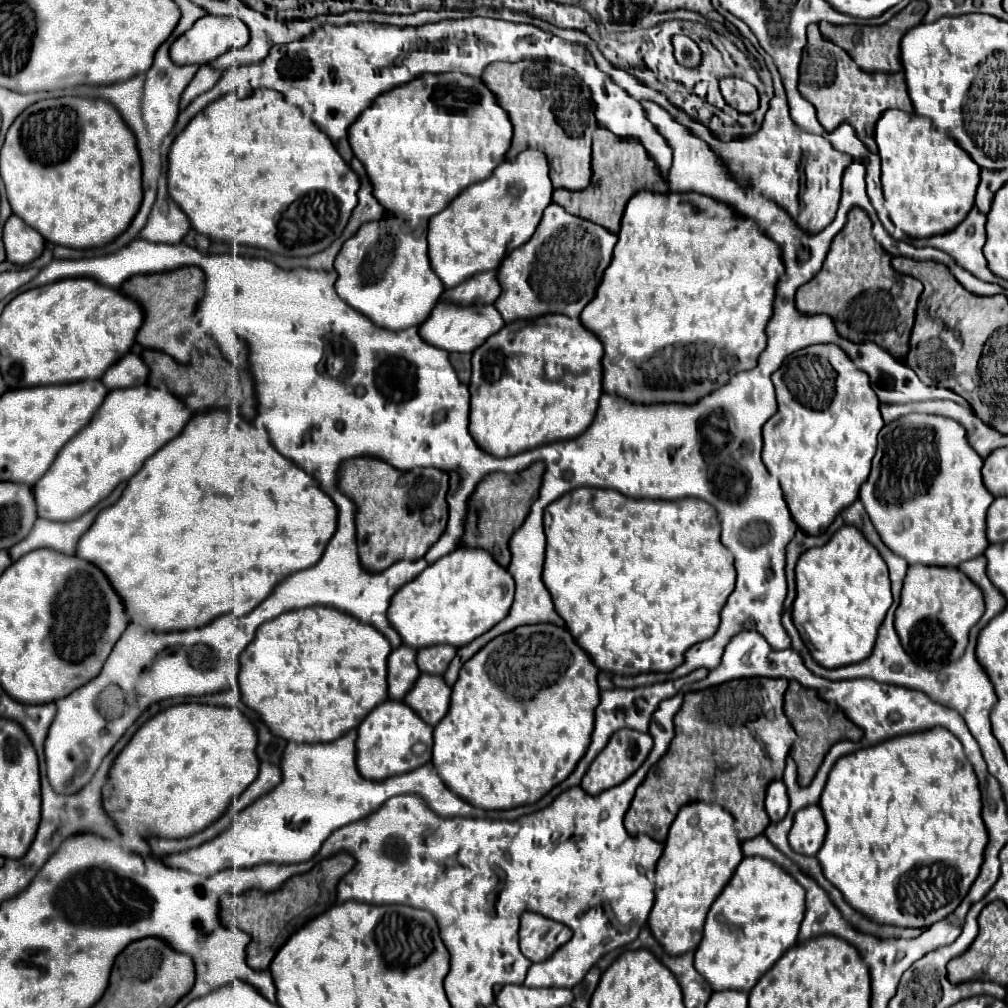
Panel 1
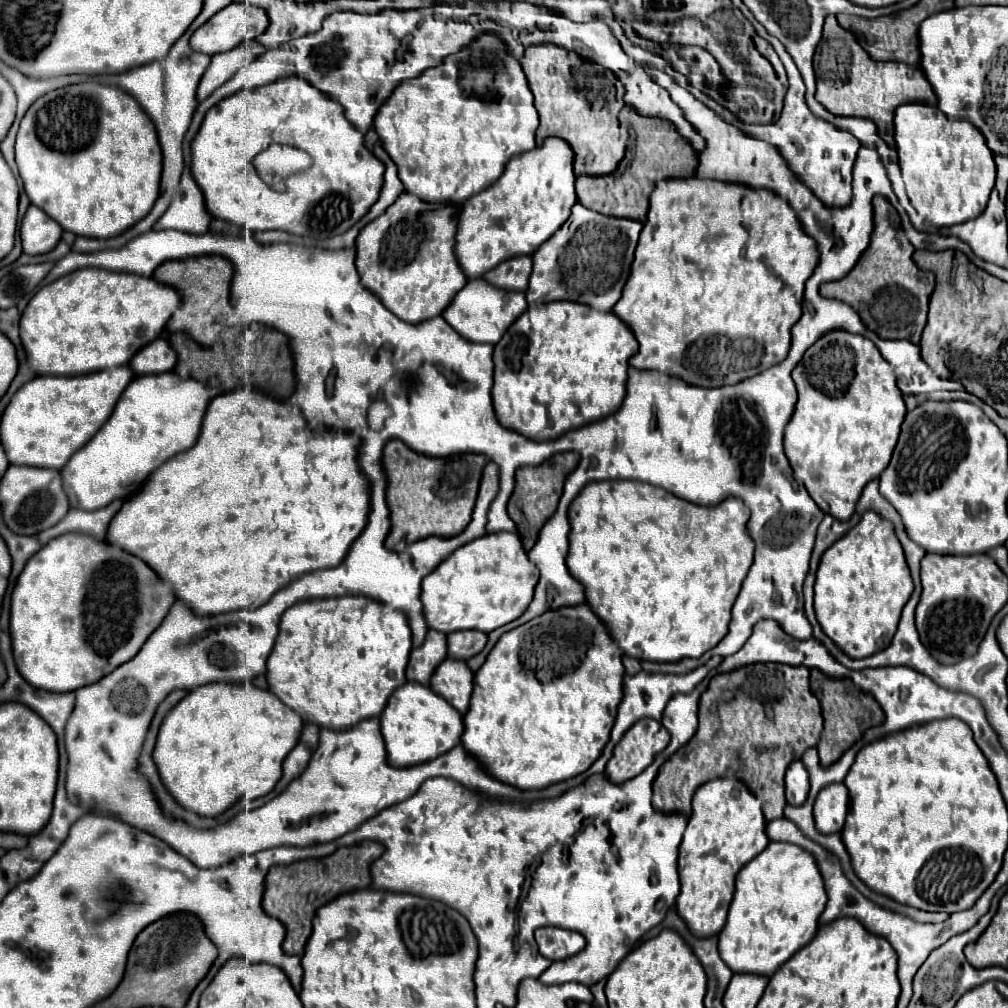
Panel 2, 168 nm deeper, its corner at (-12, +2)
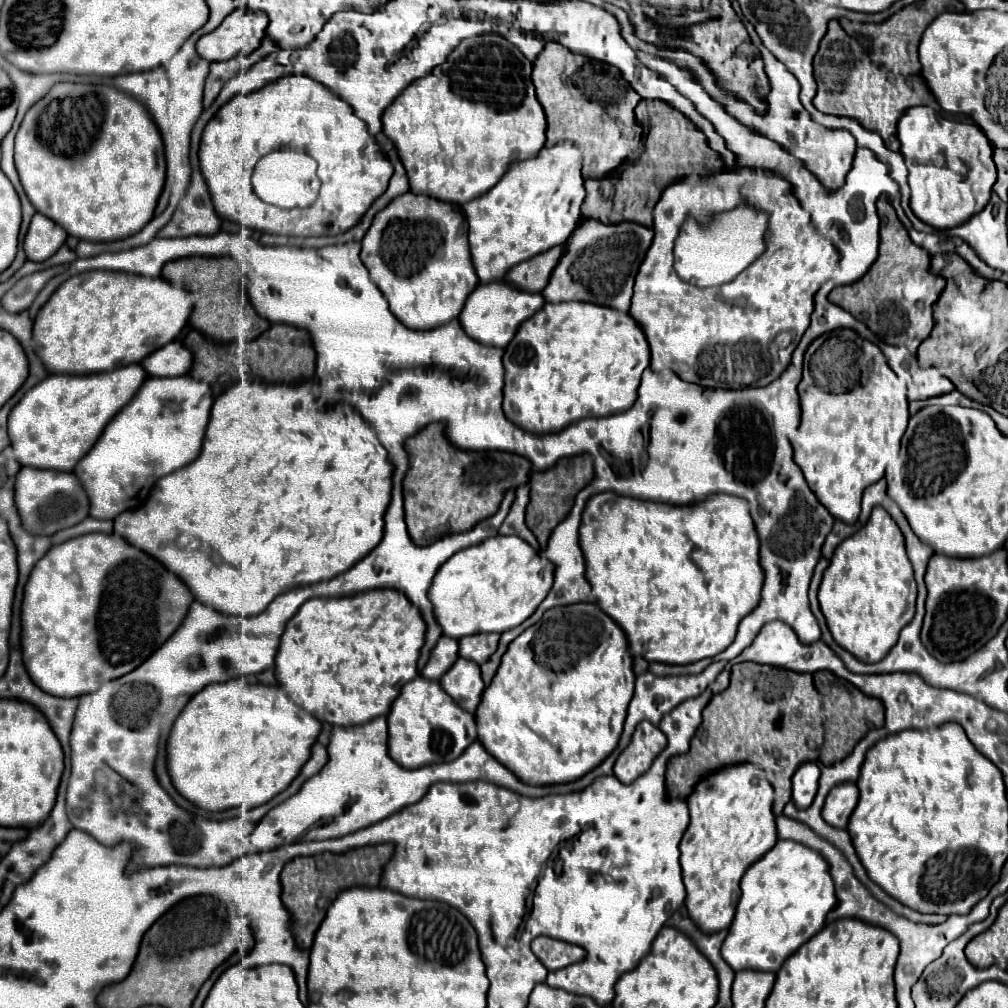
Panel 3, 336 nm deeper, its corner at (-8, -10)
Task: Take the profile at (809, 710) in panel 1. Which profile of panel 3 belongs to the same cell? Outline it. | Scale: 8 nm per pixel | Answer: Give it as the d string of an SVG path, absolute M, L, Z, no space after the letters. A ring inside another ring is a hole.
M832 671L814 673L814 683L816 683L816 689L822 695L824 715L826 715L826 723L824 723L826 735L824 735L824 745L822 745L822 753L820 753L820 763L834 765L834 763L842 761L844 757L848 757L852 753L854 745L870 729L878 729L878 727L884 725L884 705L882 705L880 699L864 695L852 683L848 683L844 679L838 679Z

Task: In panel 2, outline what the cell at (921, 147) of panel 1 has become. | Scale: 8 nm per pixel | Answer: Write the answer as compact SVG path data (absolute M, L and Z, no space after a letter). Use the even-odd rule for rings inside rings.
M906 103L896 109L894 141L906 195L924 221L952 227L984 211L994 189L996 165L984 137L970 123L950 123L938 107Z

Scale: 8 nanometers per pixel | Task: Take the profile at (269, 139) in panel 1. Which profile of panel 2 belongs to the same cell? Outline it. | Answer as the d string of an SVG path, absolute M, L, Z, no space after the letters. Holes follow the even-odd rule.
M286 77L264 87L244 89L222 99L206 113L202 127L190 147L192 177L204 193L206 211L216 219L242 225L252 233L286 231L298 237L312 237L320 241L342 235L368 213L382 187L384 165L364 147L364 135L346 121L344 111L340 105L336 105L336 101L328 99L324 93L298 77ZM272 143L284 143L302 149L312 157L312 165L306 171L292 175L286 181L286 191L282 193L264 183L254 167L256 155L266 151Z

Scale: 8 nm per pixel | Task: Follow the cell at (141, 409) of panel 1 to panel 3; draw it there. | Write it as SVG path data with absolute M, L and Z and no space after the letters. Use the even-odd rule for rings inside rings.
M190 375L176 379L148 377L134 399L108 423L92 451L74 467L92 503L90 515L114 519L122 511L138 507L150 495L154 477L158 481L192 463L202 447L212 401L208 383Z

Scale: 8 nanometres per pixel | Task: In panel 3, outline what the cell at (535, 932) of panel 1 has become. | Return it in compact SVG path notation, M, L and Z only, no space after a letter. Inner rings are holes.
M538 937L532 941L532 951L538 955L538 959L544 963L548 971L562 969L566 965L578 963L586 957L586 951L580 945L572 945L560 939L552 937Z

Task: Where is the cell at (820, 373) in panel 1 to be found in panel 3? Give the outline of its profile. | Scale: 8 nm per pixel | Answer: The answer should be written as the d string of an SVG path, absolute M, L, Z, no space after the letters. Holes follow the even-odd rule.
M836 329L818 337L804 355L804 375L798 385L802 403L802 423L792 439L794 461L818 499L844 523L856 523L862 493L884 477L884 469L900 451L900 439L908 425L908 389L888 365L878 345L860 337L852 329Z

